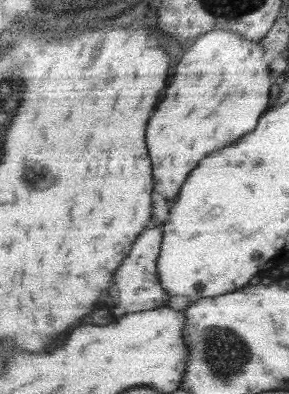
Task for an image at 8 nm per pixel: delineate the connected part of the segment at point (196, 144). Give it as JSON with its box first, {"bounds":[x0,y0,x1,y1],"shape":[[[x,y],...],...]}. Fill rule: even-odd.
{"bounds":[147,29,271,201],"shape":[[[213,29],[213,32],[199,36],[187,50],[147,128],[157,199],[173,201],[199,162],[253,130],[257,118],[267,110],[271,86],[269,68],[261,56],[263,50],[259,44],[241,40],[239,34],[233,34],[231,30]]]}

